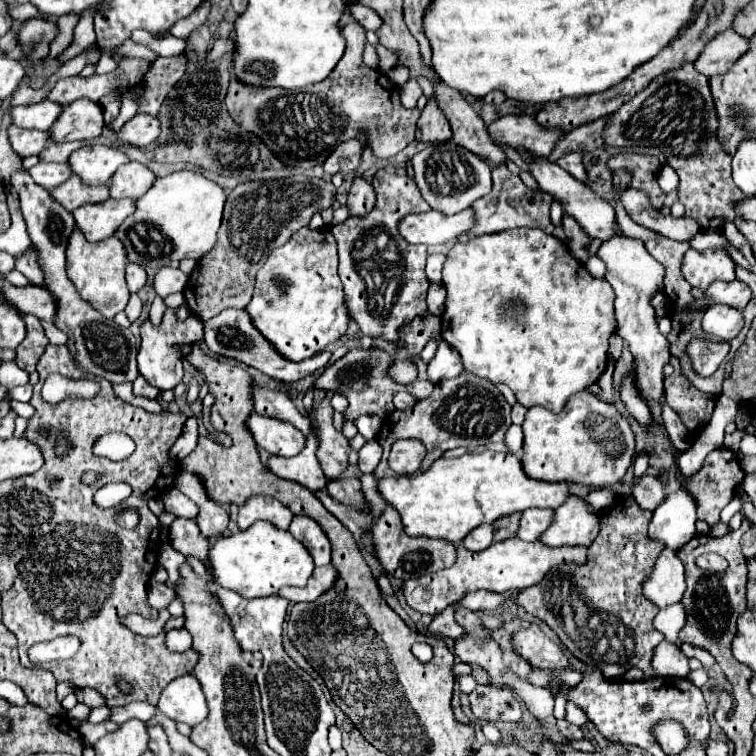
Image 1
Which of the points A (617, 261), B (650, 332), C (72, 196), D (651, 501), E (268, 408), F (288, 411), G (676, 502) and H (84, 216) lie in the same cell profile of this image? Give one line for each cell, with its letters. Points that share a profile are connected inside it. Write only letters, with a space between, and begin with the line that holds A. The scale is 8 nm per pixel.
A B
C
D
E F
G
H

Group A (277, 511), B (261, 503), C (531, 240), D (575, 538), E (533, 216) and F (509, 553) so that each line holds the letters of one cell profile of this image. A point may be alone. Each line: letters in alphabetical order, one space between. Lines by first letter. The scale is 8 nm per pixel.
A B
C
D
E
F

